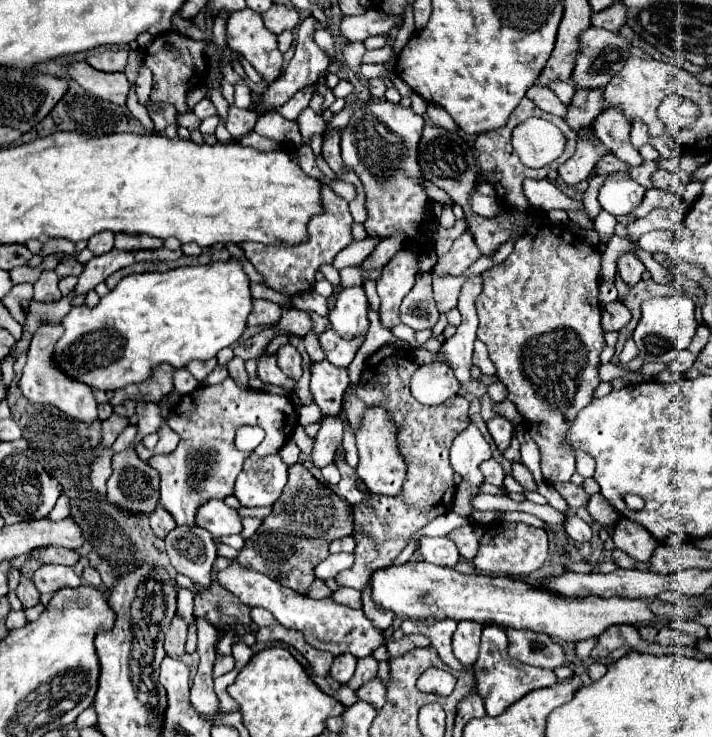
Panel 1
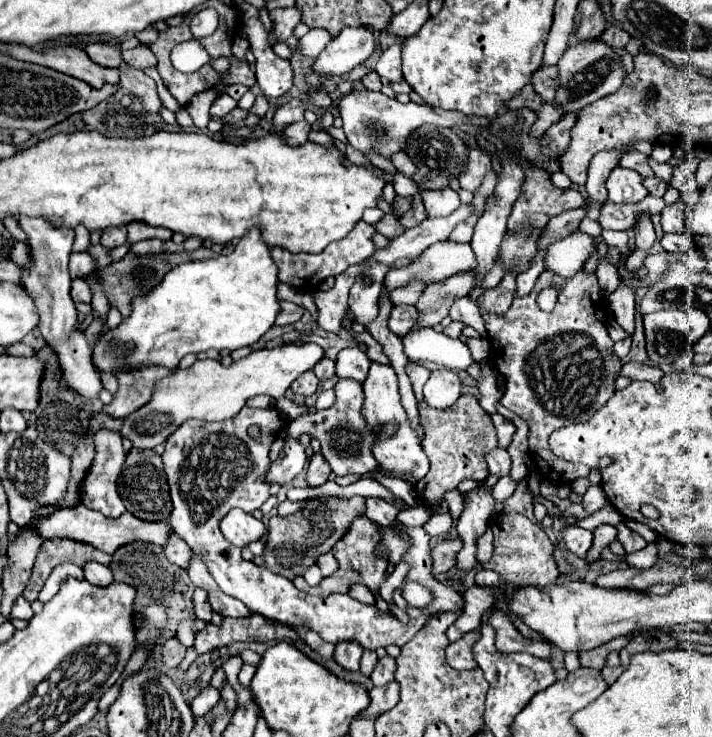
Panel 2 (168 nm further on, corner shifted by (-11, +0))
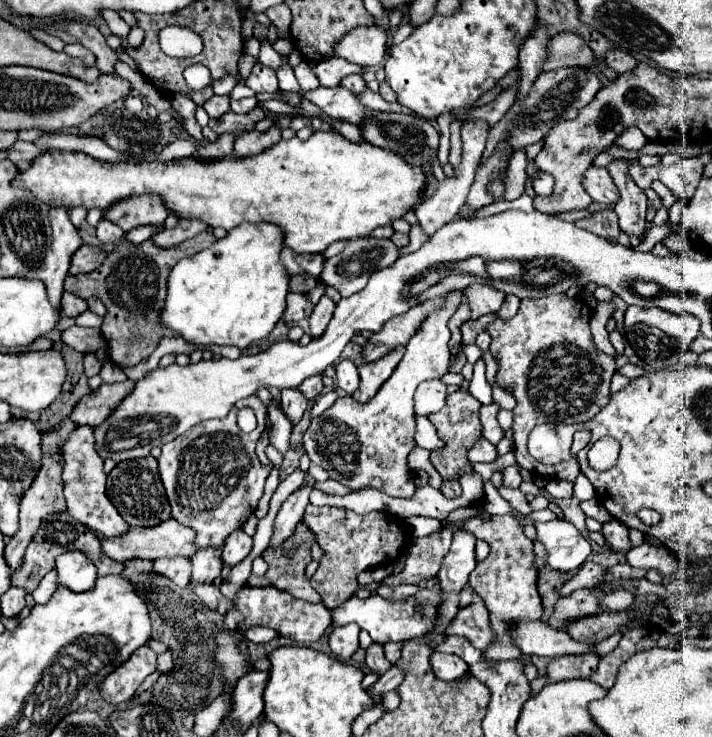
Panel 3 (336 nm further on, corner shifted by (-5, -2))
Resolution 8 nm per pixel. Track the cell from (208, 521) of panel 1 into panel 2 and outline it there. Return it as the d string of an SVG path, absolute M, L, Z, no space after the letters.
M231 509L221 519L221 533L235 547L245 547L247 543L263 537L265 525L259 519L255 519L253 515L247 515L241 509Z

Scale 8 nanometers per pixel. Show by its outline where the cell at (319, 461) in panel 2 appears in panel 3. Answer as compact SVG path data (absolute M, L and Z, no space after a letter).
M301 487L301 489L293 491L289 495L289 499L281 505L281 509L275 517L275 523L273 523L273 535L271 535L267 549L283 545L293 535L297 523L303 517L303 511L309 503L309 493L311 493L311 487Z

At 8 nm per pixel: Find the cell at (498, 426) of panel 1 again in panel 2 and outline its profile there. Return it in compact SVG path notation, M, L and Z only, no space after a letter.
M493 413L491 419L493 419L493 425L495 425L495 429L497 429L499 447L505 447L505 449L507 449L507 447L511 445L511 439L513 439L515 425L513 425L509 419L505 419L503 415L499 415L499 413Z

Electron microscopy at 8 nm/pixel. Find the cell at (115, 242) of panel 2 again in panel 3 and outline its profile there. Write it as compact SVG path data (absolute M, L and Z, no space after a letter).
M101 219L101 221L99 221L99 225L97 225L97 239L99 239L101 243L105 243L105 245L115 245L115 243L121 241L121 237L123 237L121 227L113 225L113 223L107 221L107 219Z

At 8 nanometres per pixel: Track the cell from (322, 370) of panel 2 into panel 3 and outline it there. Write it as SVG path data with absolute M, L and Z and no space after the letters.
M313 375L309 379L305 379L301 385L299 385L299 391L305 395L305 399L309 401L315 401L321 391L323 391L323 383L321 383L321 375Z

